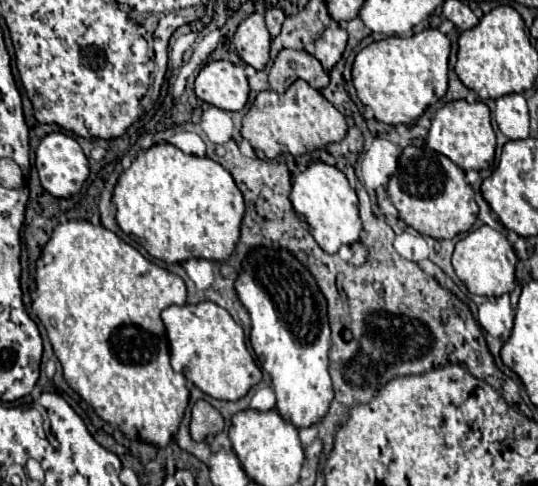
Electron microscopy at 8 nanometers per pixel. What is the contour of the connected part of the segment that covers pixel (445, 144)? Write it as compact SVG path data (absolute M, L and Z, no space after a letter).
M464 99L450 101L444 107L440 107L432 119L430 125L432 131L428 131L428 145L446 155L450 161L454 161L460 169L490 169L494 165L494 149L496 149L496 135L490 121L490 109L486 103L466 103Z

